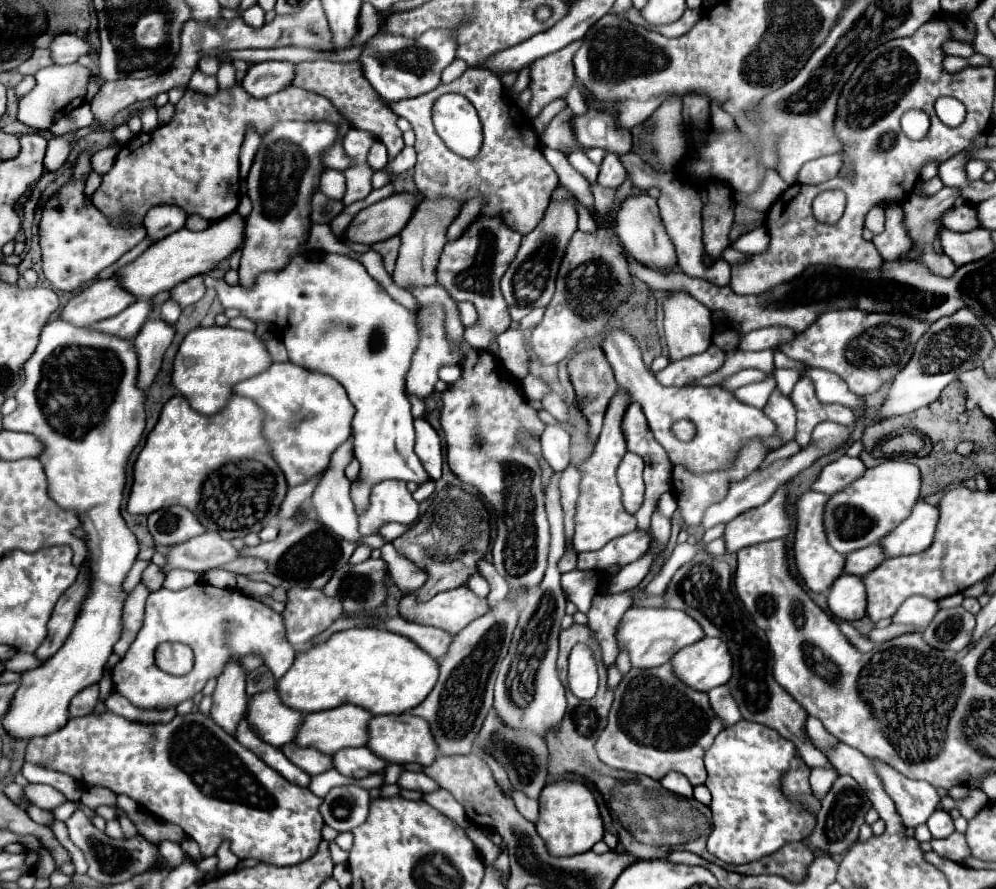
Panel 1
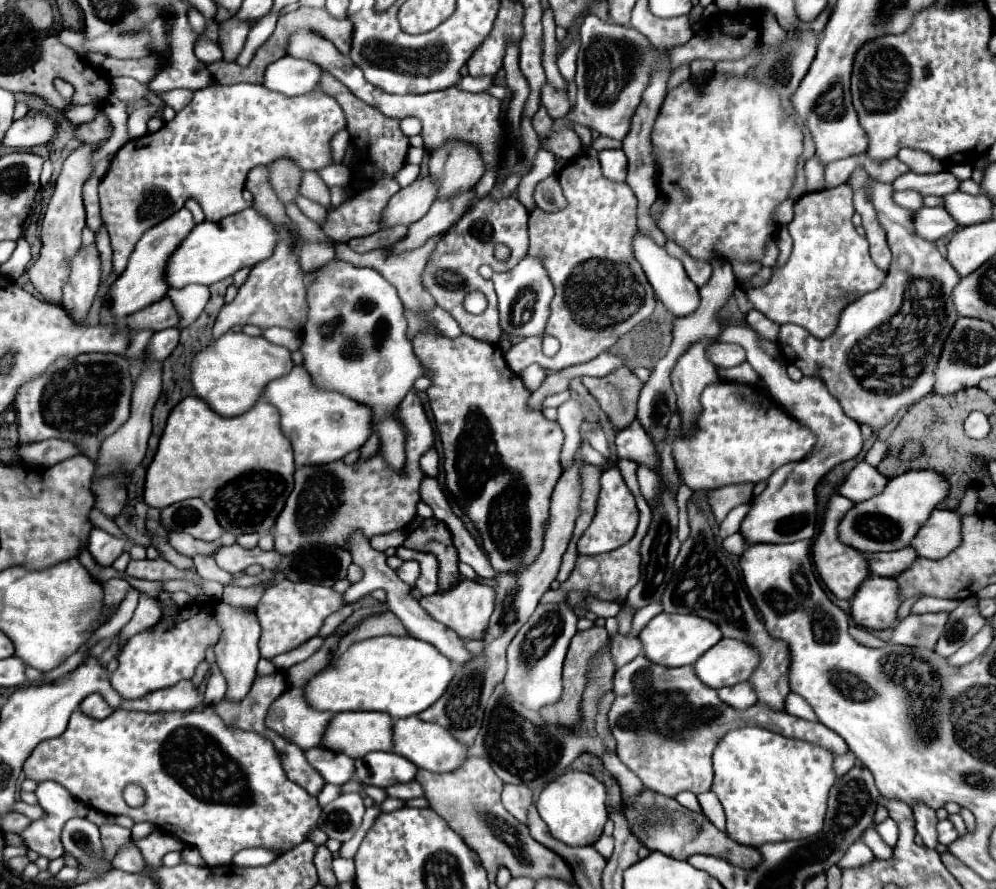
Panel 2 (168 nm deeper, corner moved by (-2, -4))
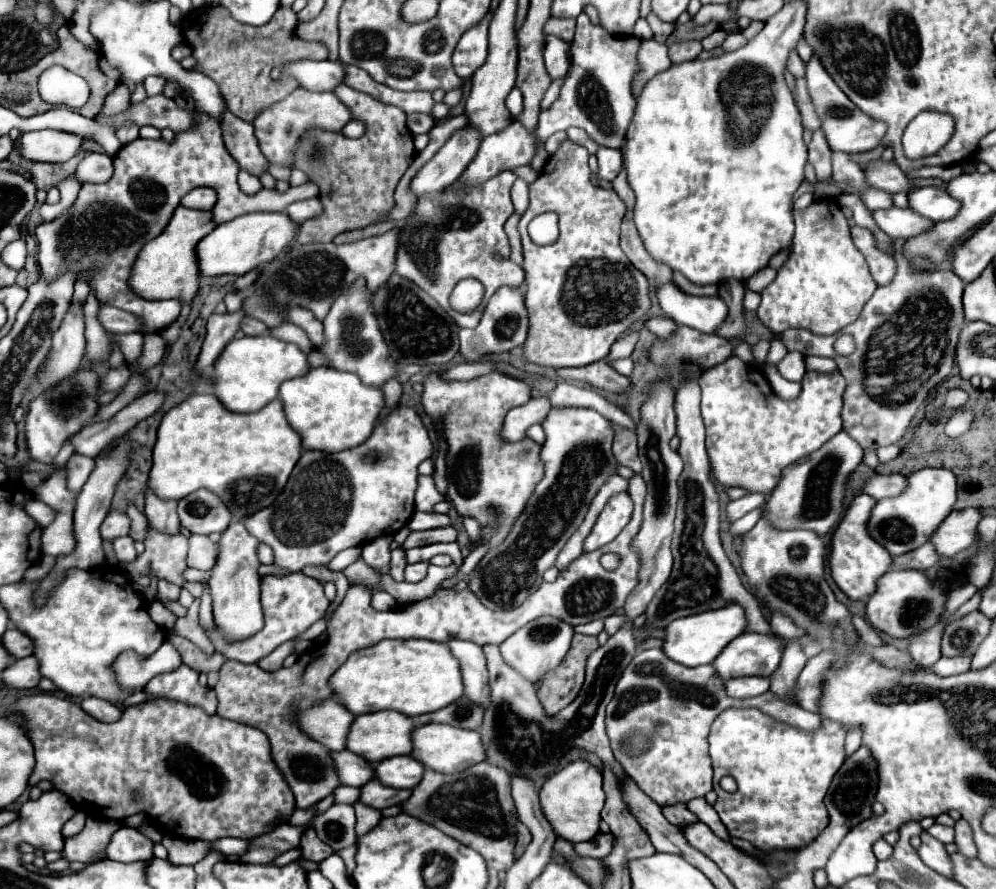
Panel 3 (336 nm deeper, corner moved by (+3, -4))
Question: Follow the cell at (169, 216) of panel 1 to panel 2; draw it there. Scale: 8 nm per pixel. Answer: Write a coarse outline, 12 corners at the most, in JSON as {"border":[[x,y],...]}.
{"border":[[183,207],[145,231],[113,283],[117,319],[167,295],[167,257],[195,227]]}

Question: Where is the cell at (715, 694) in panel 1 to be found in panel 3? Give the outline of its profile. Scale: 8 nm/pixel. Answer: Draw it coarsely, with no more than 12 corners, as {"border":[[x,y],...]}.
{"border":[[732,677],[732,697],[754,697],[770,689],[770,677]]}

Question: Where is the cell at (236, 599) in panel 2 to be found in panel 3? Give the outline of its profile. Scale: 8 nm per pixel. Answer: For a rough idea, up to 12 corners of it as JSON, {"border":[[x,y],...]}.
{"border":[[414,409],[304,451],[242,519],[292,573],[396,533],[434,447]]}

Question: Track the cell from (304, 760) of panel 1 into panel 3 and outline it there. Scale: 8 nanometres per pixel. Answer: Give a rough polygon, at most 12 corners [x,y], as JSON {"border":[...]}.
{"border":[[352,751],[334,753],[342,785],[362,787],[374,763]]}

